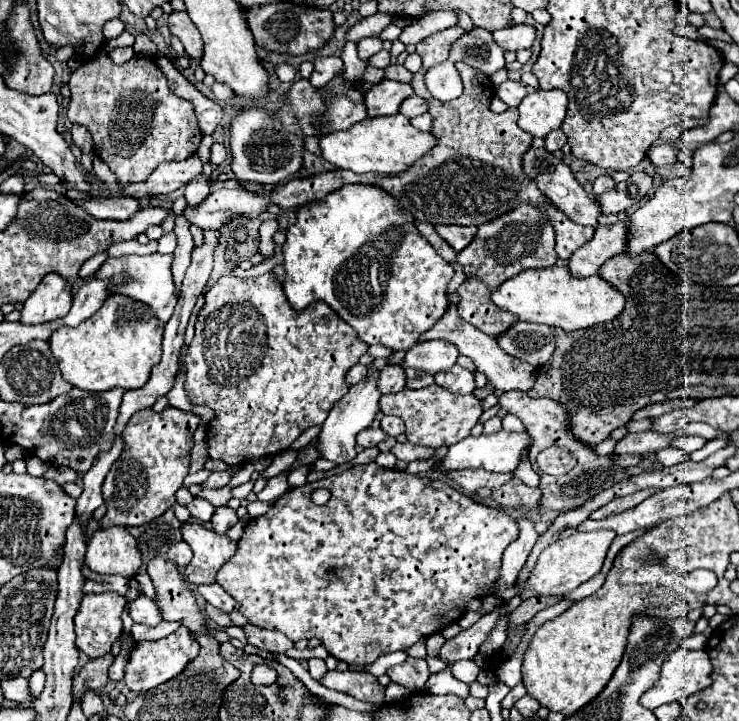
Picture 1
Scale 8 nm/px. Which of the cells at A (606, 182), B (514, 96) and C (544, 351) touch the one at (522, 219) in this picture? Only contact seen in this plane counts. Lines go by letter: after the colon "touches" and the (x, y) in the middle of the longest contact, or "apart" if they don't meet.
A: apart
B: apart
C: touches (508, 330)

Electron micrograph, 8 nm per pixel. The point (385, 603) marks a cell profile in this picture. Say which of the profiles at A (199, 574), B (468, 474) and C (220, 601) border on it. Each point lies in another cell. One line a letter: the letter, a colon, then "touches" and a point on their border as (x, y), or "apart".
A: touches (226, 562)
B: touches (458, 487)
C: touches (229, 594)

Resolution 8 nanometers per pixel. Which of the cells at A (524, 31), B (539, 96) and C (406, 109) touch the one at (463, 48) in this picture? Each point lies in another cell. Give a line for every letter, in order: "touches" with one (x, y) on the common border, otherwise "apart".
A: touches (497, 42)
B: apart
C: apart

